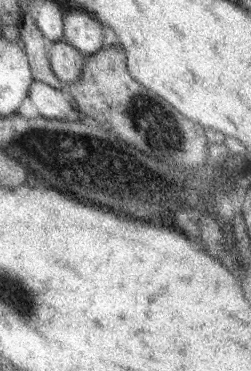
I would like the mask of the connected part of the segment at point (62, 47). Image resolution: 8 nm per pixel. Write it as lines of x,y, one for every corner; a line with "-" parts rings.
55,42
50,50
49,64
53,73
64,83
79,81
84,56
65,42

